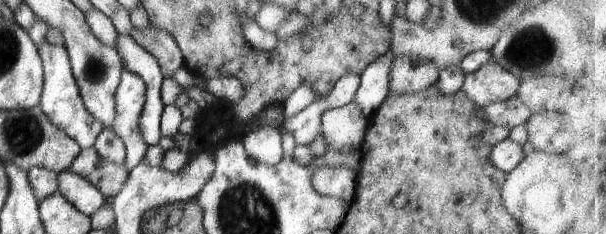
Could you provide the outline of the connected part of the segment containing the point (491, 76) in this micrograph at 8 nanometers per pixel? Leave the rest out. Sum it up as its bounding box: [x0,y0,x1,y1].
[461,59,518,106]

